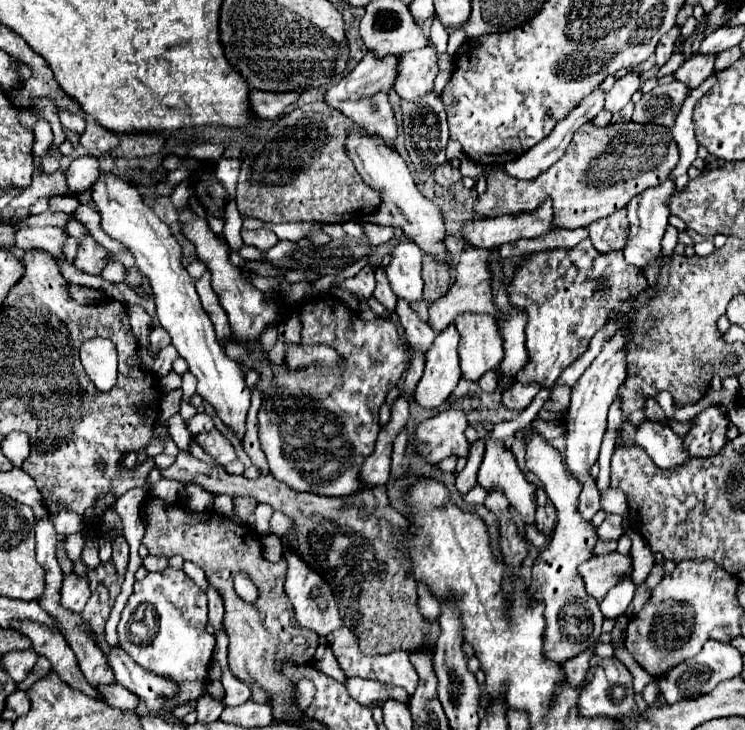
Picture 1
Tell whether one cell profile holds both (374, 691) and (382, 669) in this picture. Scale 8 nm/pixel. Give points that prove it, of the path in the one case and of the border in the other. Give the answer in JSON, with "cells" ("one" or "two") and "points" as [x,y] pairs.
{"cells":"two","points":[[348,677],[378,680],[379,682],[385,684],[394,684],[395,686],[400,686],[401,688],[404,688],[407,691],[407,694],[411,696]]}

